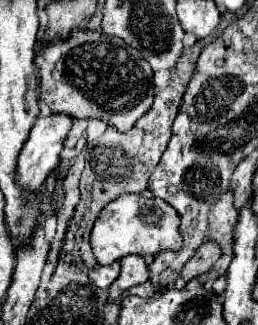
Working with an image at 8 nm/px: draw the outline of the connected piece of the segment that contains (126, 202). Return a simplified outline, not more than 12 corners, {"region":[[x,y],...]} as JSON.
{"region":[[125,194],[93,224],[99,264],[109,288],[123,256],[179,250],[179,216],[167,202]]}

